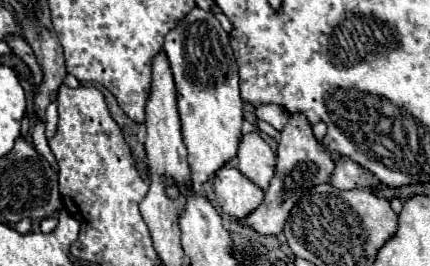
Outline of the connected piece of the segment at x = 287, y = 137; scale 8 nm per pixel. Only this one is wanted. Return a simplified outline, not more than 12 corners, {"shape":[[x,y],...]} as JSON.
{"shape":[[290,115],[264,203],[238,219],[278,235],[300,195],[328,183],[334,157]]}

